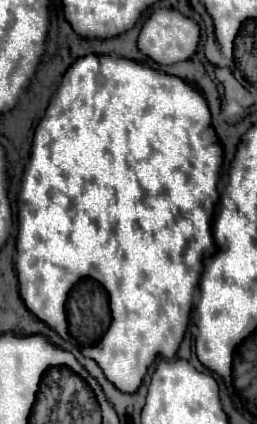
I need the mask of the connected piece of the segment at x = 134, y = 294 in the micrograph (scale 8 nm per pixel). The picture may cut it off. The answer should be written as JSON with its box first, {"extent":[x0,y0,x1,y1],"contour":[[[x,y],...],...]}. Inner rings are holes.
{"extent":[16,54,224,394],"contour":[[[88,54],[88,56],[78,58],[66,70],[60,84],[62,86],[58,88],[54,100],[46,108],[42,122],[36,128],[34,144],[32,144],[32,158],[30,158],[30,164],[26,166],[20,196],[18,196],[20,206],[18,206],[16,272],[18,272],[18,282],[22,288],[22,300],[26,300],[26,308],[30,308],[30,312],[34,312],[40,320],[44,320],[59,336],[69,336],[68,322],[70,322],[70,334],[78,340],[80,348],[83,348],[83,356],[94,358],[100,364],[106,378],[118,390],[132,394],[140,388],[140,384],[146,376],[146,370],[150,368],[154,358],[160,354],[166,358],[172,358],[186,332],[190,310],[192,310],[192,296],[194,296],[194,290],[200,280],[204,256],[214,252],[214,238],[212,238],[210,224],[212,224],[212,216],[214,216],[214,206],[218,202],[216,184],[220,178],[224,148],[212,128],[212,114],[210,114],[204,94],[196,86],[184,82],[178,76],[170,76],[166,72],[154,70],[146,64],[140,64],[140,62],[128,60],[128,58],[120,58],[120,56]]]}

